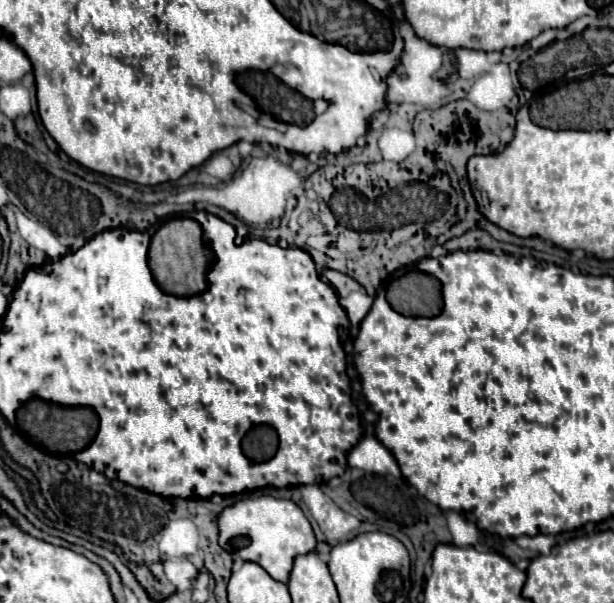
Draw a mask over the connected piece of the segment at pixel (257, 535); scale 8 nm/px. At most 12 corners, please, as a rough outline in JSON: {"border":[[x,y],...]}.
{"border":[[239,500],[217,516],[217,542],[279,582],[315,550],[293,500]]}

